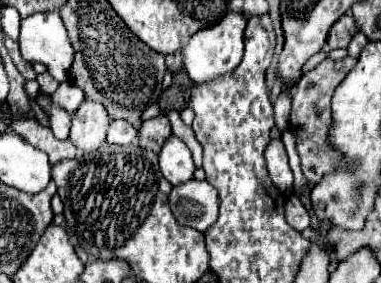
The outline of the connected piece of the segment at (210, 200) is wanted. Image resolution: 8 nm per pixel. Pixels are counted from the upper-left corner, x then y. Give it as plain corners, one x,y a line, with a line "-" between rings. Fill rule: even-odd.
190,179
172,187
168,205
180,225
188,225
204,233
208,225
216,221
218,193
208,181

